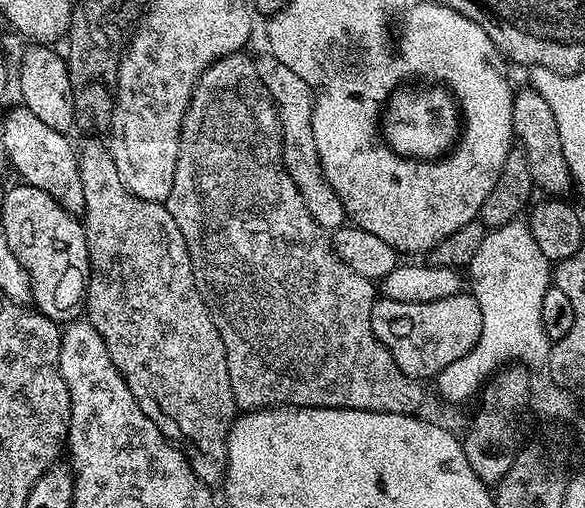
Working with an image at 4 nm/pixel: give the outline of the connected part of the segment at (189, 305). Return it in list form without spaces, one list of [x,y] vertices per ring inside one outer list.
[[[97,138],[87,139],[77,150],[77,167],[79,180],[83,180],[83,225],[89,249],[89,280],[83,299],[83,310],[89,313],[87,320],[107,344],[115,368],[125,377],[127,388],[131,388],[143,412],[158,424],[166,418],[177,429],[178,436],[189,445],[183,453],[195,476],[206,486],[216,487],[216,482],[218,485],[225,481],[229,429],[239,411],[231,392],[227,352],[203,296],[195,288],[183,232],[179,232],[168,205],[143,200],[128,190],[106,143],[104,146]]]

